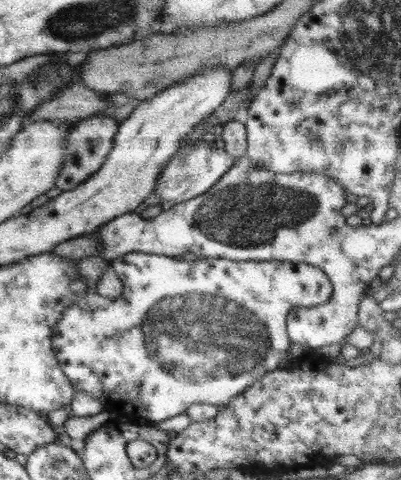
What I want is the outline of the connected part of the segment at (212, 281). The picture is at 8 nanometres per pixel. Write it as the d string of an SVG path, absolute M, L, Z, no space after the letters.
M133 252L110 262L110 266L117 274L118 280L123 284L123 293L119 299L107 299L98 295L94 288L88 289L79 299L75 299L62 313L57 321L52 335L52 349L54 357L60 365L61 371L71 382L75 392L94 397L113 412L128 417L134 422L155 424L186 413L191 405L207 403L215 406L226 404L234 397L240 396L250 388L263 375L274 369L279 369L280 361L288 355L291 339L287 337L287 316L293 307L314 307L323 305L330 294L332 287L328 277L319 268L306 263L292 264L291 262L258 262L258 261L232 261L226 258L206 257L196 261L185 261L181 257L166 257L159 254Z

